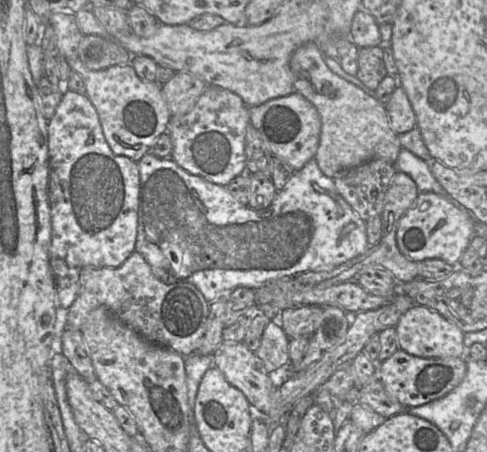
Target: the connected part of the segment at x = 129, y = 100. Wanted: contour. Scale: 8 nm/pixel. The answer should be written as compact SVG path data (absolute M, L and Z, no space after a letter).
M78 57L66 58L72 71L77 72L85 83L85 95L94 106L110 149L138 162L157 138L168 131L171 113L160 84L140 79L131 64L118 64L106 69L88 69Z

